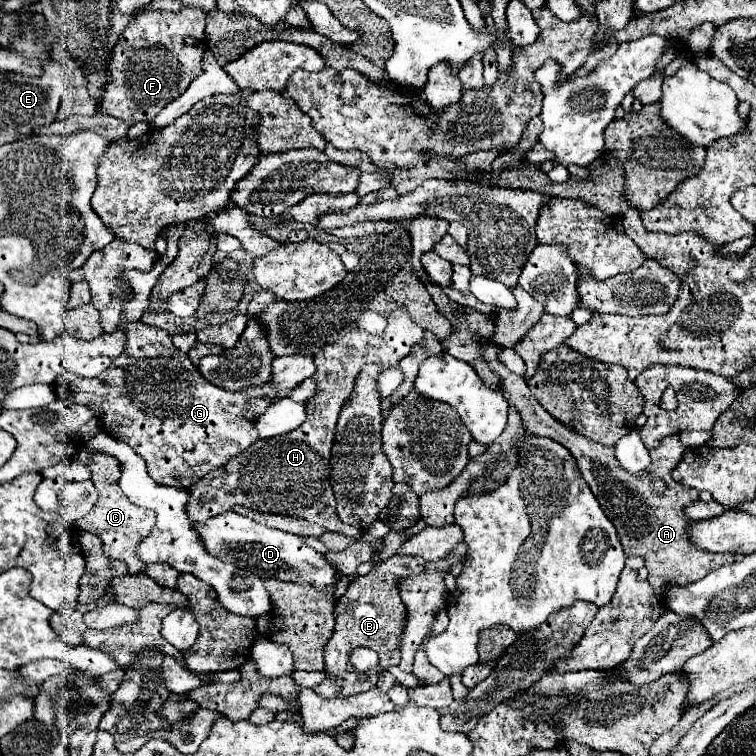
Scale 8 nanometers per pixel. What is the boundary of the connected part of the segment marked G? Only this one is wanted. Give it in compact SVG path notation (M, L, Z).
M131 323L127 327L125 351L101 373L99 377L85 379L73 373L59 377L61 385L55 385L59 397L69 397L73 403L95 405L101 411L101 427L107 435L125 441L137 455L141 455L147 463L147 473L155 483L171 485L177 489L189 489L197 479L205 477L209 471L221 467L231 457L243 453L251 443L259 439L259 433L253 431L255 421L247 419L247 411L253 399L279 401L287 397L287 393L297 387L301 381L315 373L313 357L291 355L291 357L275 357L273 359L273 381L269 385L257 385L253 389L245 389L243 393L229 393L225 389L217 389L217 385L205 381L199 369L189 361L185 353L181 353L173 343L167 331L149 327L143 323Z

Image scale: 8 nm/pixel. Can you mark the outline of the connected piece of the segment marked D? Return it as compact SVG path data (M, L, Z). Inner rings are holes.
M233 511L211 517L203 525L195 525L195 531L201 535L207 553L219 557L225 563L233 563L241 569L255 571L255 575L261 579L279 579L301 585L309 583L317 589L325 589L335 583L337 569L321 553L311 549L299 535L265 527Z

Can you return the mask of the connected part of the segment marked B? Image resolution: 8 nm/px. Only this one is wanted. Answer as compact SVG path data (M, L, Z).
M395 555L349 585L347 593L335 603L335 629L331 641L325 645L325 680L313 687L315 693L325 698L349 697L376 687L379 669L369 669L361 673L353 669L349 661L349 655L357 647L373 649L385 669L389 669L391 665L399 665L401 633L405 627L405 603L399 597L397 581L401 581L401 577L419 574L423 569L421 563L421 557Z

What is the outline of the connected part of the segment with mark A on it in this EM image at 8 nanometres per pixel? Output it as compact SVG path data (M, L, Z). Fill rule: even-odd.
M485 345L483 351L485 359L489 361L491 369L497 371L497 375L501 375L503 385L501 391L507 399L507 403L515 405L519 409L519 413L523 415L525 421L525 429L529 429L535 435L541 437L549 437L557 443L561 443L565 449L569 449L569 453L573 453L579 471L583 475L583 479L587 481L591 493L597 497L601 509L605 511L605 515L611 519L611 523L615 525L625 555L643 555L645 557L645 567L649 569L649 583L653 585L653 589L669 589L673 585L687 585L691 581L699 581L703 579L707 573L719 569L721 565L729 565L735 561L735 555L731 553L709 553L705 549L697 549L691 541L689 541L689 525L693 523L693 519L685 517L685 505L697 501L699 493L695 489L683 487L677 481L671 479L671 471L673 467L681 461L681 455L685 453L685 447L681 445L677 435L669 435L661 441L661 445L657 449L651 451L651 465L649 465L649 477L631 477L625 469L619 467L617 459L615 459L615 449L613 447L605 447L605 445L595 445L595 441L575 433L573 429L561 425L555 417L551 417L539 403L537 399L531 395L525 379L517 373L511 373L505 369L505 365L501 365L497 361L497 349L493 345ZM659 477L665 481L665 491L657 493L651 485L651 479Z

